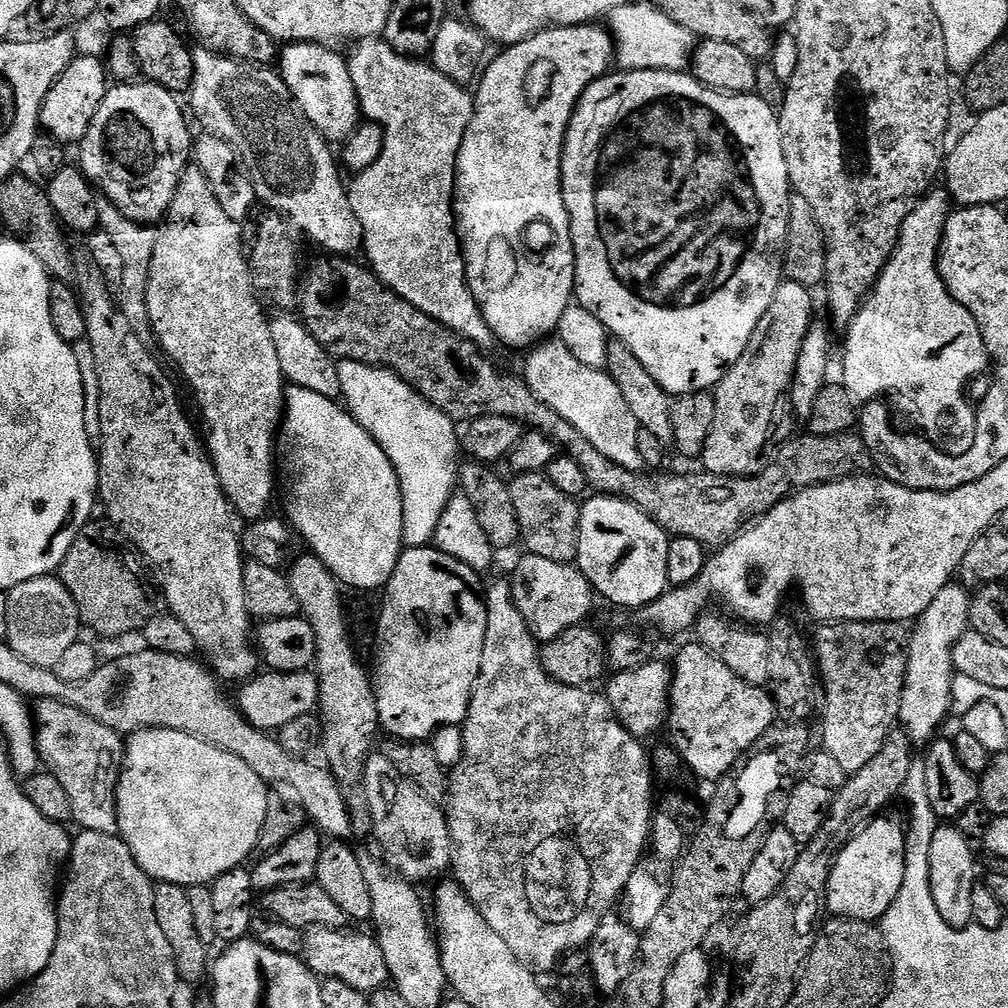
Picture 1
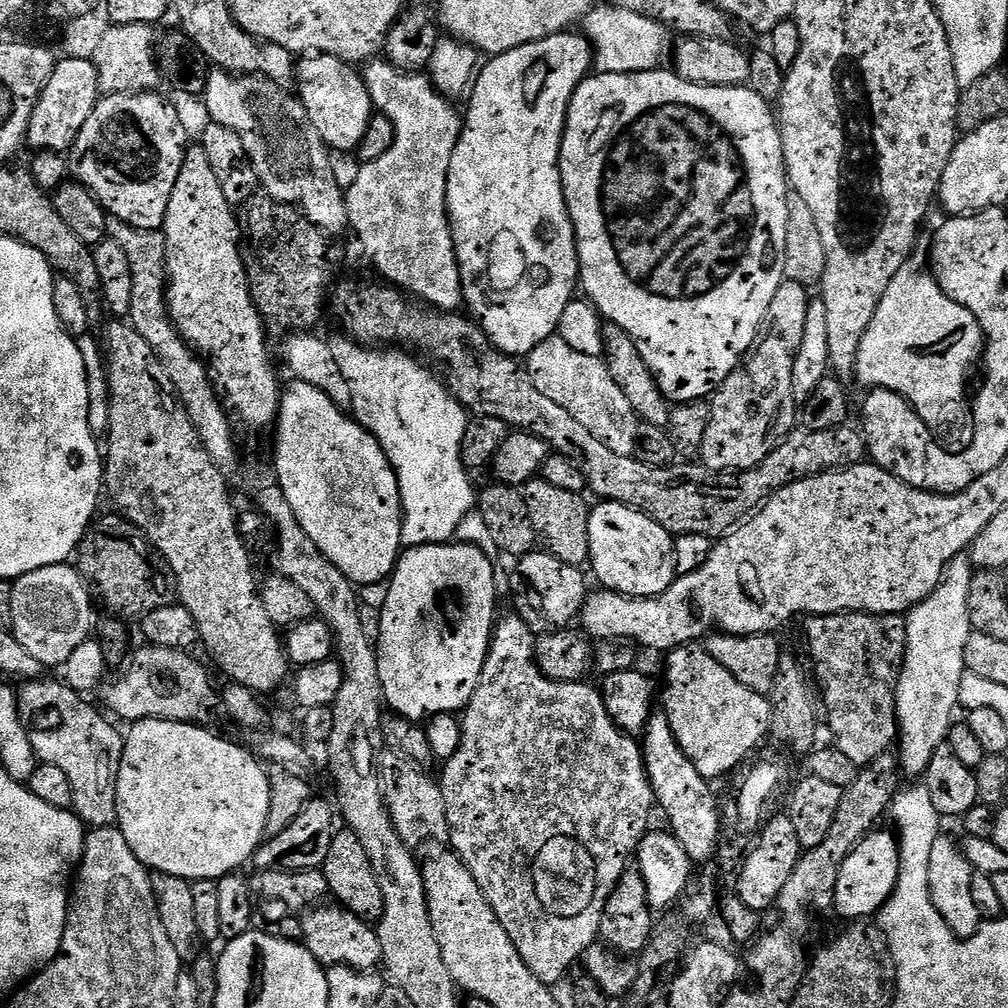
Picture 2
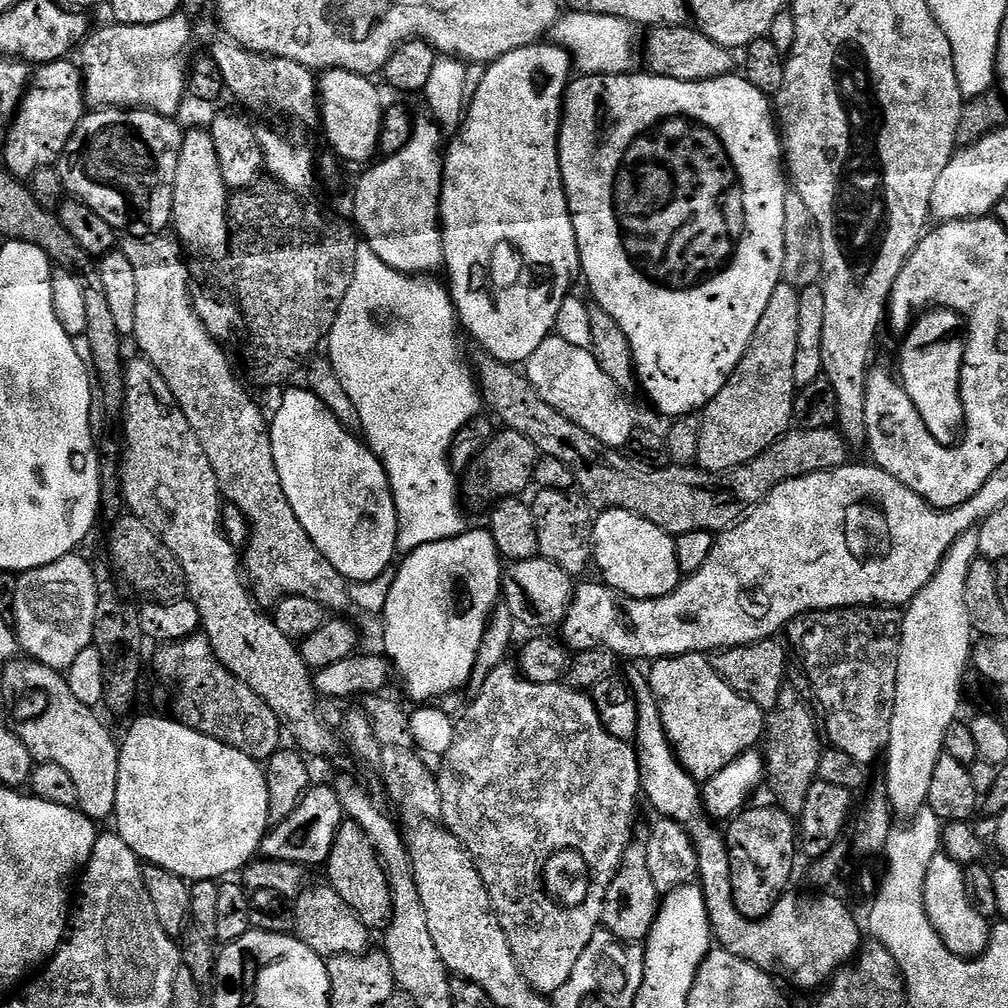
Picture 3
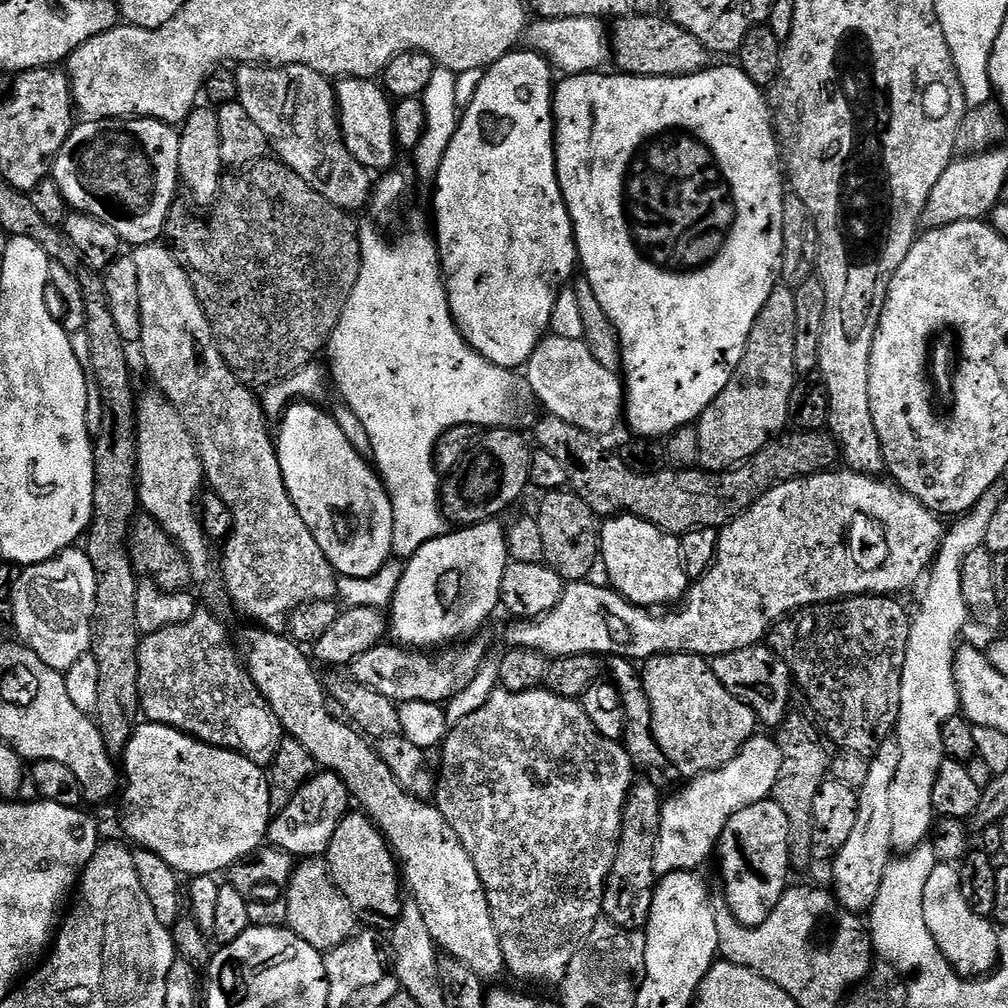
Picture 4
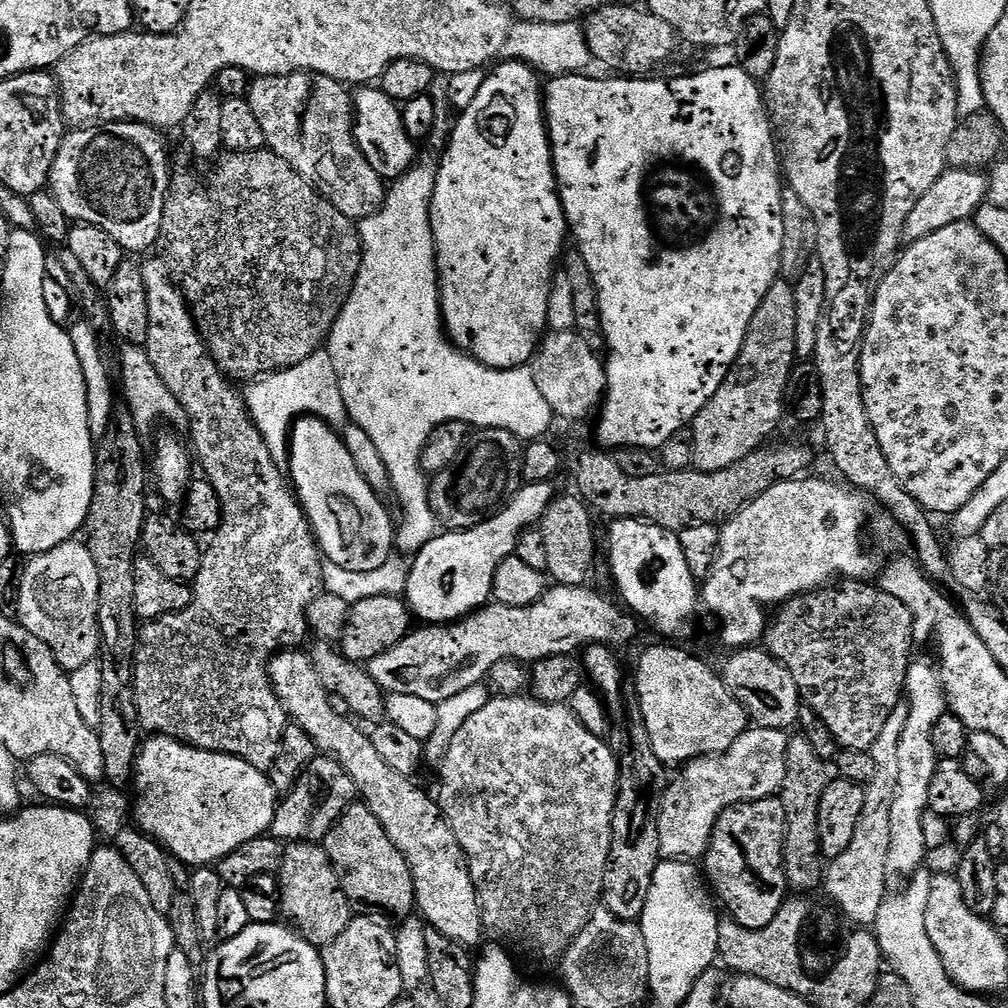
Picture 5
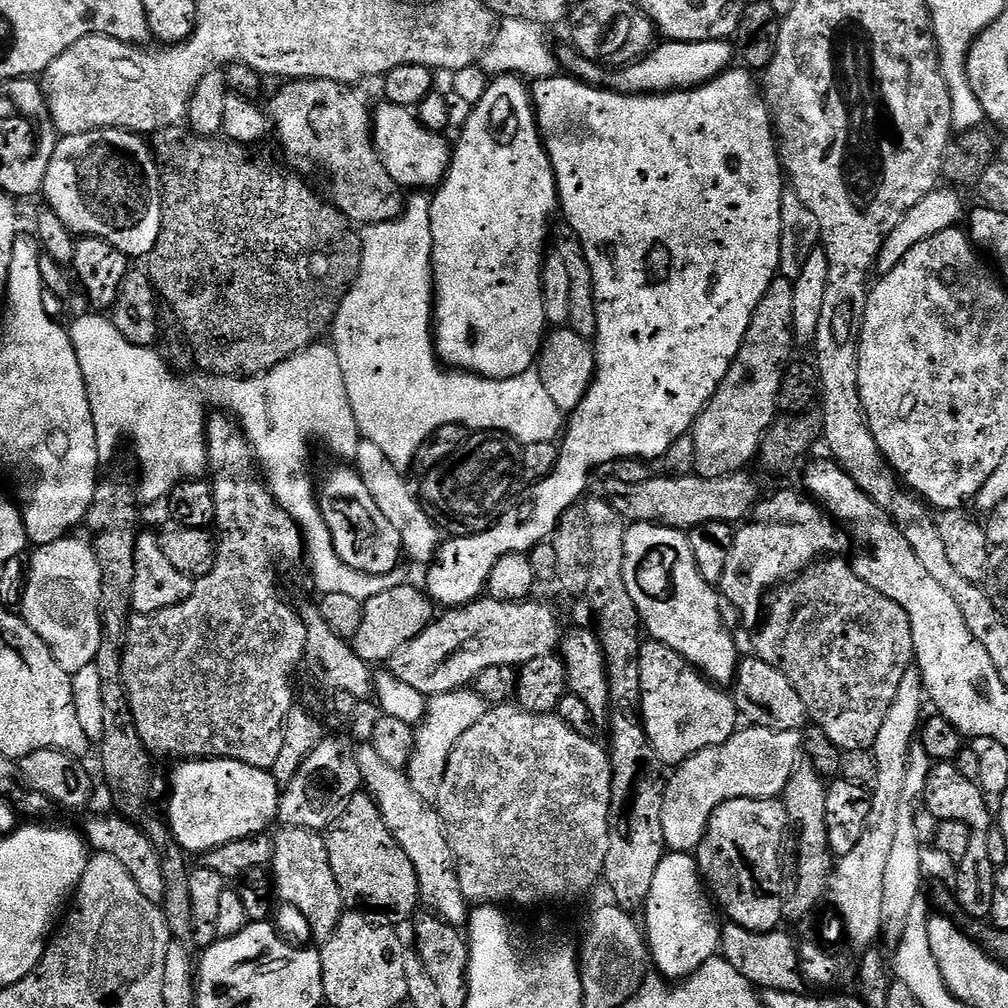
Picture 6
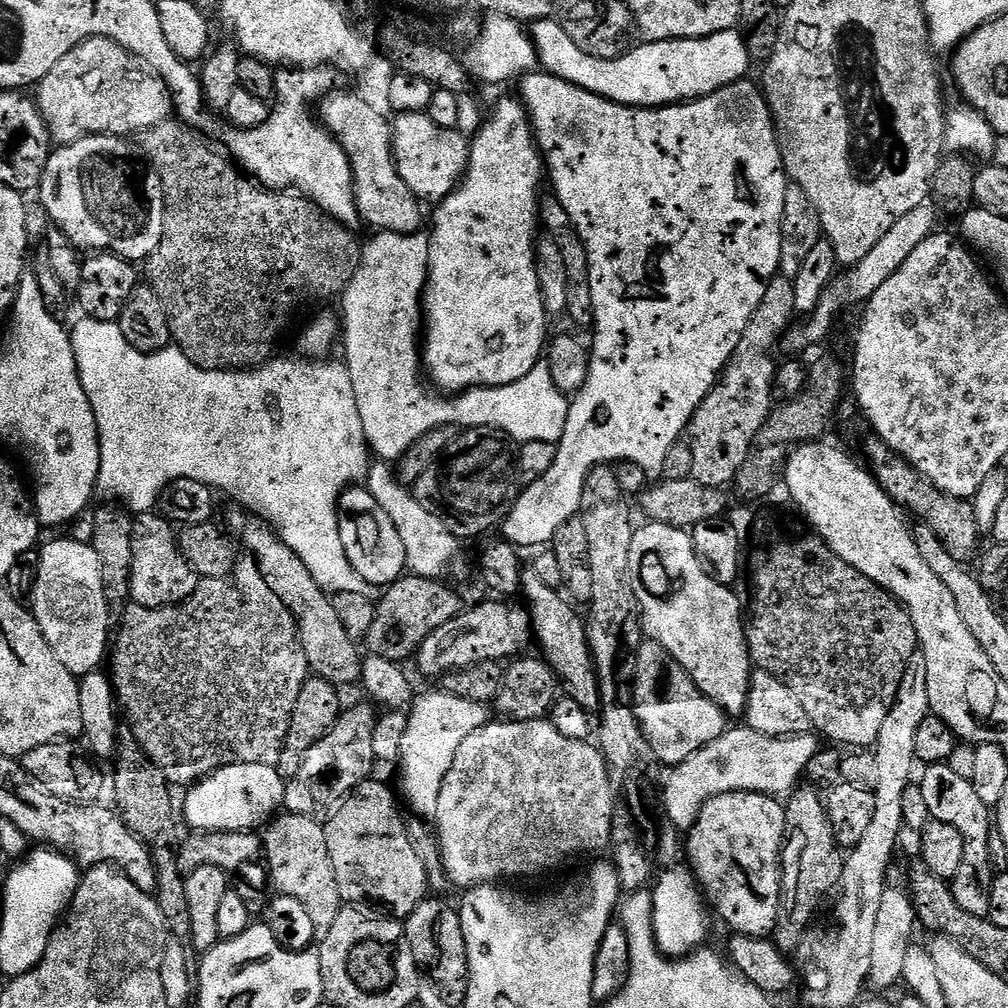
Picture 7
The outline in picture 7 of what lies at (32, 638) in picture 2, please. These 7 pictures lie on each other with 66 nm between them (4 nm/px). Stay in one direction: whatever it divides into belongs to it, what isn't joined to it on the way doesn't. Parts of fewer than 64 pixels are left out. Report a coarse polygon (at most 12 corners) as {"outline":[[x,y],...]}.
{"outline":[[91,544],[39,553],[30,611],[81,678],[105,663],[110,605]]}

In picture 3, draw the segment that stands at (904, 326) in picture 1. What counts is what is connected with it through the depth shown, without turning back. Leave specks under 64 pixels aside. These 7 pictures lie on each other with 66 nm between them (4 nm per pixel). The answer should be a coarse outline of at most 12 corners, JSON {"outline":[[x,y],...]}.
{"outline":[[928,310],[908,329],[900,372],[926,430],[954,448],[964,431],[966,332]]}

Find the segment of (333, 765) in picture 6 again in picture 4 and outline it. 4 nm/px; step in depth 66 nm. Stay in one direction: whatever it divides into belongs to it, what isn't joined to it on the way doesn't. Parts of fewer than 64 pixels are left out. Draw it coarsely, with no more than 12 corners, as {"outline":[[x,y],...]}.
{"outline":[[317,771],[271,817],[266,837],[323,857],[350,811],[343,778]]}

